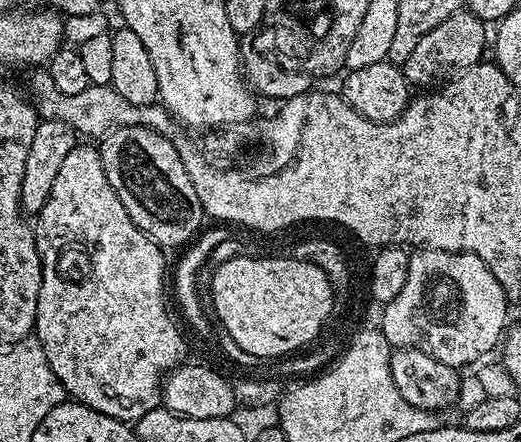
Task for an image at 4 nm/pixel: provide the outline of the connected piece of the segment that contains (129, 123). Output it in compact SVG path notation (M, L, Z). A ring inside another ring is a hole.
M34 69L31 71L34 72L30 75L28 98L38 110L39 116L42 119L64 121L64 125L72 125L72 129L77 131L79 136L105 137L121 127L147 127L161 135L169 132L172 116L161 102L152 105L132 105L132 101L120 97L120 93L116 93L116 89L112 86L95 87L91 85L80 93L60 93L60 89L56 89L56 85L52 82L49 70Z

